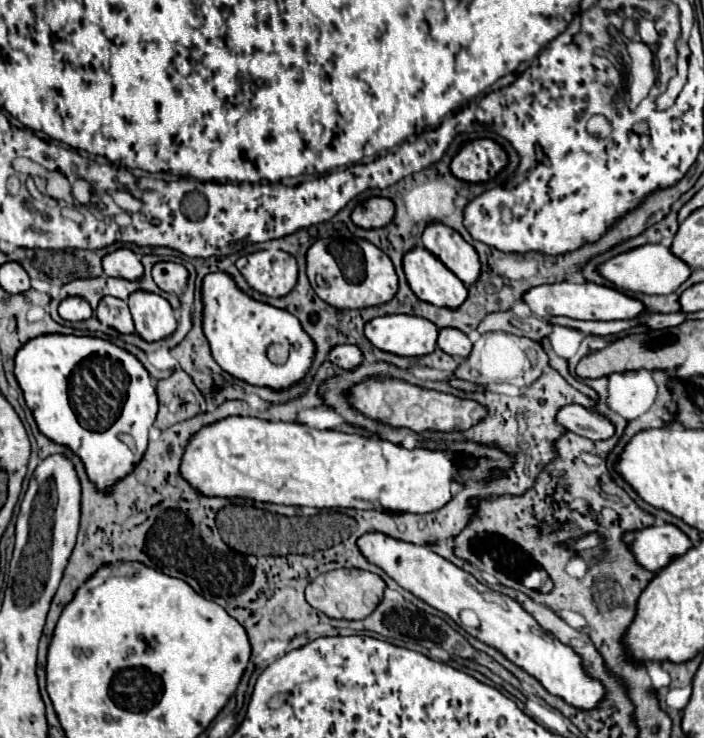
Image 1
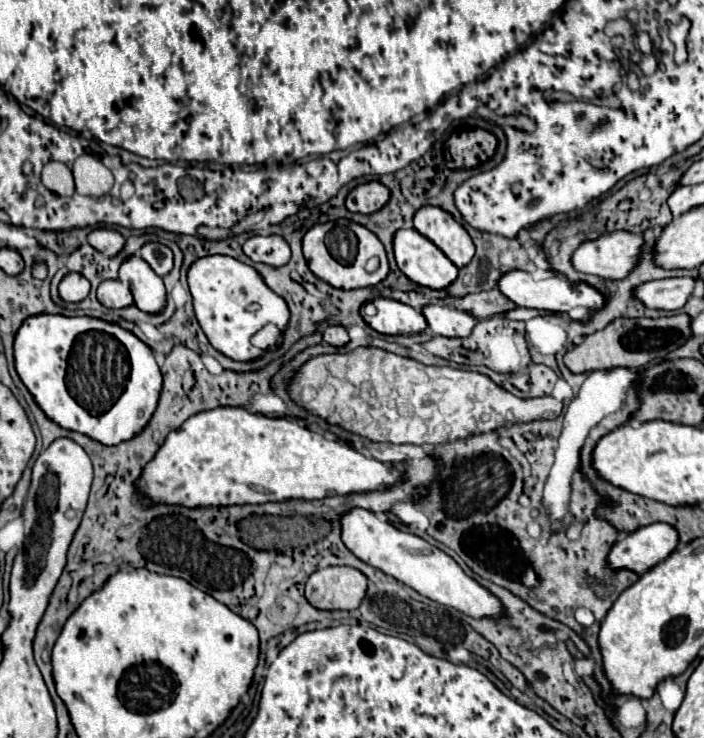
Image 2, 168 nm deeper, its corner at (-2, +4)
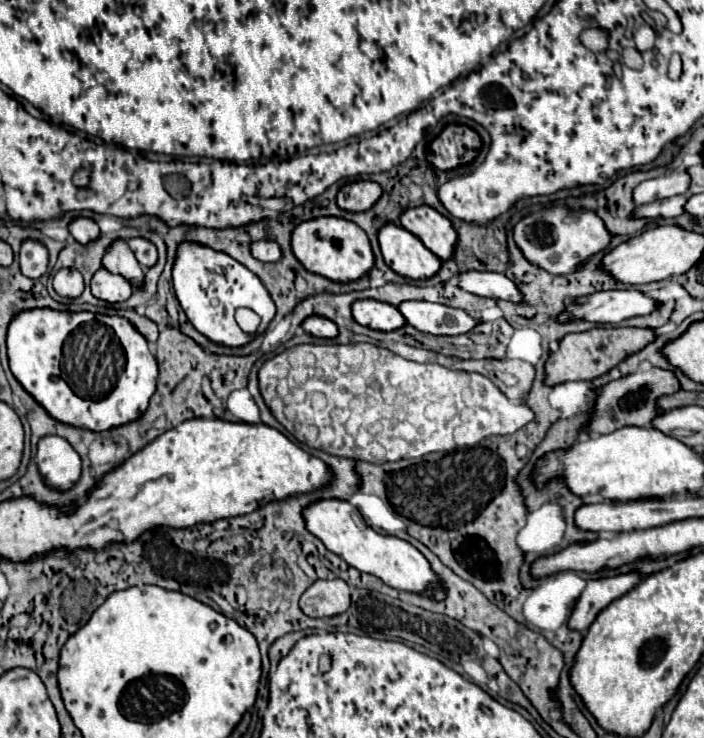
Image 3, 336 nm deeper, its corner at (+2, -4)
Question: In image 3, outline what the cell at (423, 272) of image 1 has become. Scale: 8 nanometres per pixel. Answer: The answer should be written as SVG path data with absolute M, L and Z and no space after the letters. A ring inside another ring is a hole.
M393 222L379 228L379 246L385 264L413 280L429 278L441 266L441 260L417 236Z

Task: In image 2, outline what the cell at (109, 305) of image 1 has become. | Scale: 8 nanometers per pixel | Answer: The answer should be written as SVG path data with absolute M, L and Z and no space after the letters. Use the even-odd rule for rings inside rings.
M105 280L97 288L97 300L111 310L133 306L133 296L125 284L119 280Z

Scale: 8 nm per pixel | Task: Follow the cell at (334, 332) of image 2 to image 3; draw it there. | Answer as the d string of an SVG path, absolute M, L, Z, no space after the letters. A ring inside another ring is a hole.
M307 316L303 322L301 322L301 328L311 334L311 336L317 336L317 338L335 338L339 334L335 322L331 322L329 318L325 316Z

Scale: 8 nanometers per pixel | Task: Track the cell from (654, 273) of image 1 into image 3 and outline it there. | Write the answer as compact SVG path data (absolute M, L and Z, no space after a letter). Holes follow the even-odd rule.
M547 206L543 210L525 214L513 226L513 240L531 264L551 274L567 274L573 272L583 260L607 250L611 234L593 210L569 212L565 206Z

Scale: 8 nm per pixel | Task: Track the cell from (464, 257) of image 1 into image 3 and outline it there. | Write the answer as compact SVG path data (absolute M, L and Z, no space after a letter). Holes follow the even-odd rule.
M423 204L423 206L407 208L399 216L399 222L441 260L453 258L453 244L457 244L457 234L447 216Z

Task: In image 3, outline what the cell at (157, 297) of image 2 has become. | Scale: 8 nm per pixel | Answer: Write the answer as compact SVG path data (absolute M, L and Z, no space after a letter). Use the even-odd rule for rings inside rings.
M113 240L109 248L103 254L103 268L109 268L109 272L117 272L125 276L133 286L143 284L143 268L137 262L135 254L131 252L127 240Z

